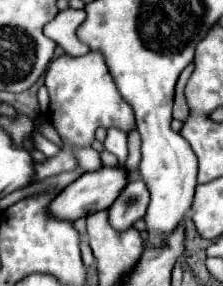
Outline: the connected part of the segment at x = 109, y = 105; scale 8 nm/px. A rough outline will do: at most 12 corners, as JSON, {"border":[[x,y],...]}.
{"border":[[99,52],[47,68],[49,120],[63,150],[35,164],[31,184],[79,166],[99,126],[129,132]]}

